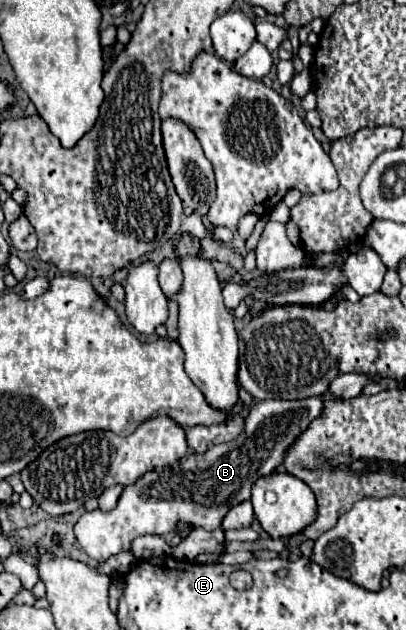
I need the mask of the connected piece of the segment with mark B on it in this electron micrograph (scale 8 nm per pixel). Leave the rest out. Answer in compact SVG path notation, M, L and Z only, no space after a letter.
M309 397L309 399L297 399L297 401L281 401L281 399L257 401L247 413L243 435L239 435L231 443L221 443L221 445L207 449L203 453L203 457L199 453L193 453L193 455L181 459L173 467L145 473L141 479L137 479L135 483L131 483L123 489L115 509L111 509L109 513L105 513L101 509L95 509L91 513L83 513L73 527L75 539L79 541L81 549L91 559L103 563L111 555L117 555L121 551L131 551L133 539L137 539L141 535L163 535L163 533L175 531L177 523L187 523L189 527L201 527L207 531L221 529L221 521L227 515L227 511L231 507L251 499L249 491L251 491L253 483L259 477L273 473L281 465L283 453L289 449L289 443L293 443L293 439L297 439L297 435L301 431L305 431L305 427L321 413L321 407L323 407L321 397Z

